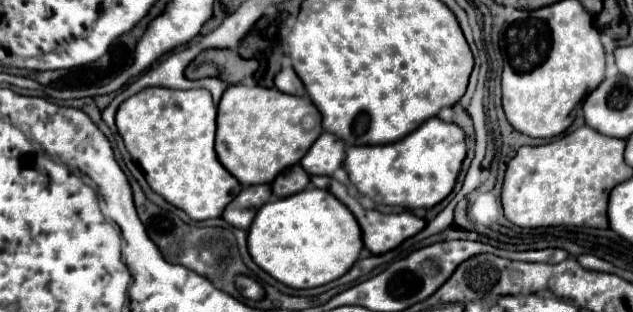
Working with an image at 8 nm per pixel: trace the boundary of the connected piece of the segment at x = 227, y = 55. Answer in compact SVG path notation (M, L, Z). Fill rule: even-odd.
M208 49L202 51L186 67L186 77L188 79L220 77L222 81L232 85L232 83L240 83L256 69L258 69L256 59L242 59L234 49Z

